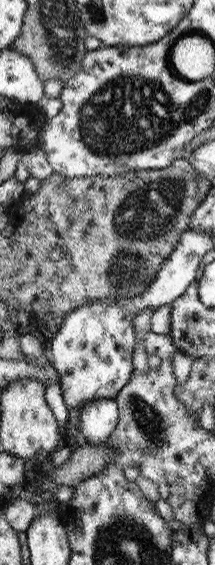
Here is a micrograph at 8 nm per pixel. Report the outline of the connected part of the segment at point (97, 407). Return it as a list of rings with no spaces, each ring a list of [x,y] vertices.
[[[100,399],[82,403],[78,411],[78,445],[106,443],[116,430],[118,409],[114,399]]]

